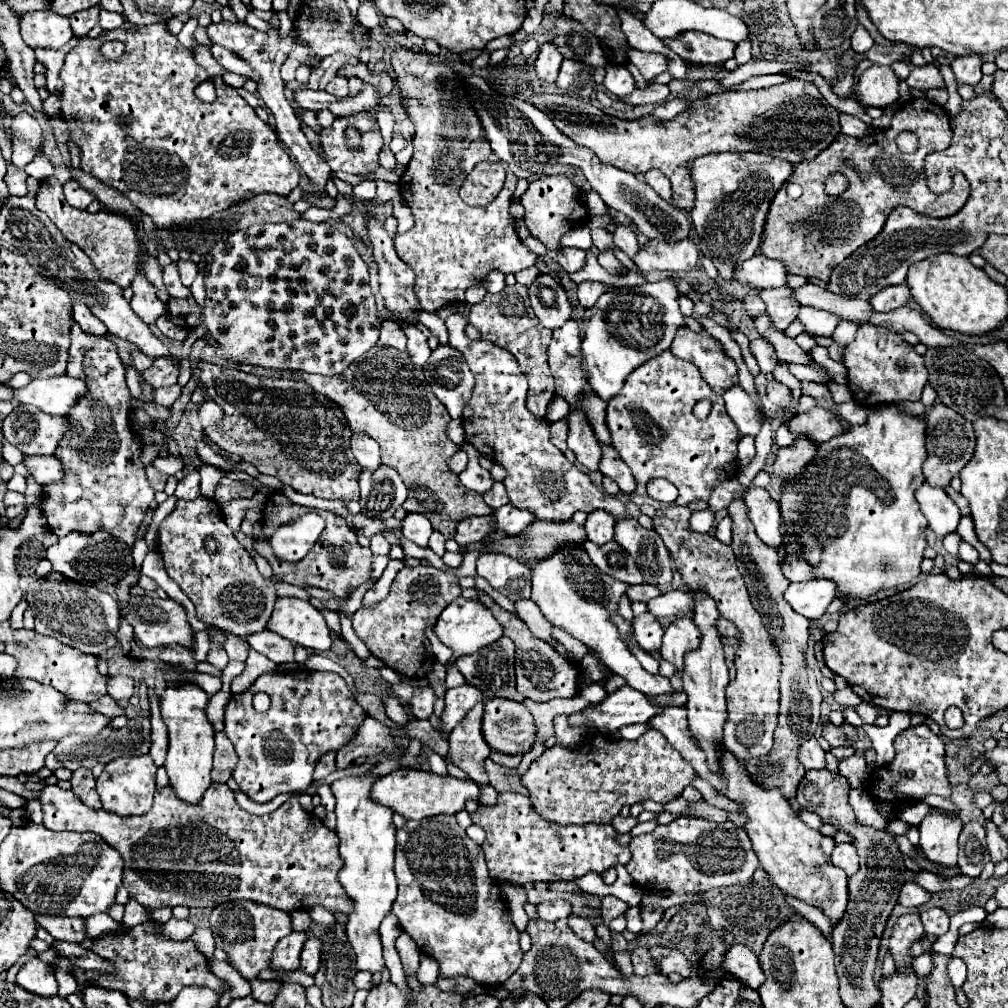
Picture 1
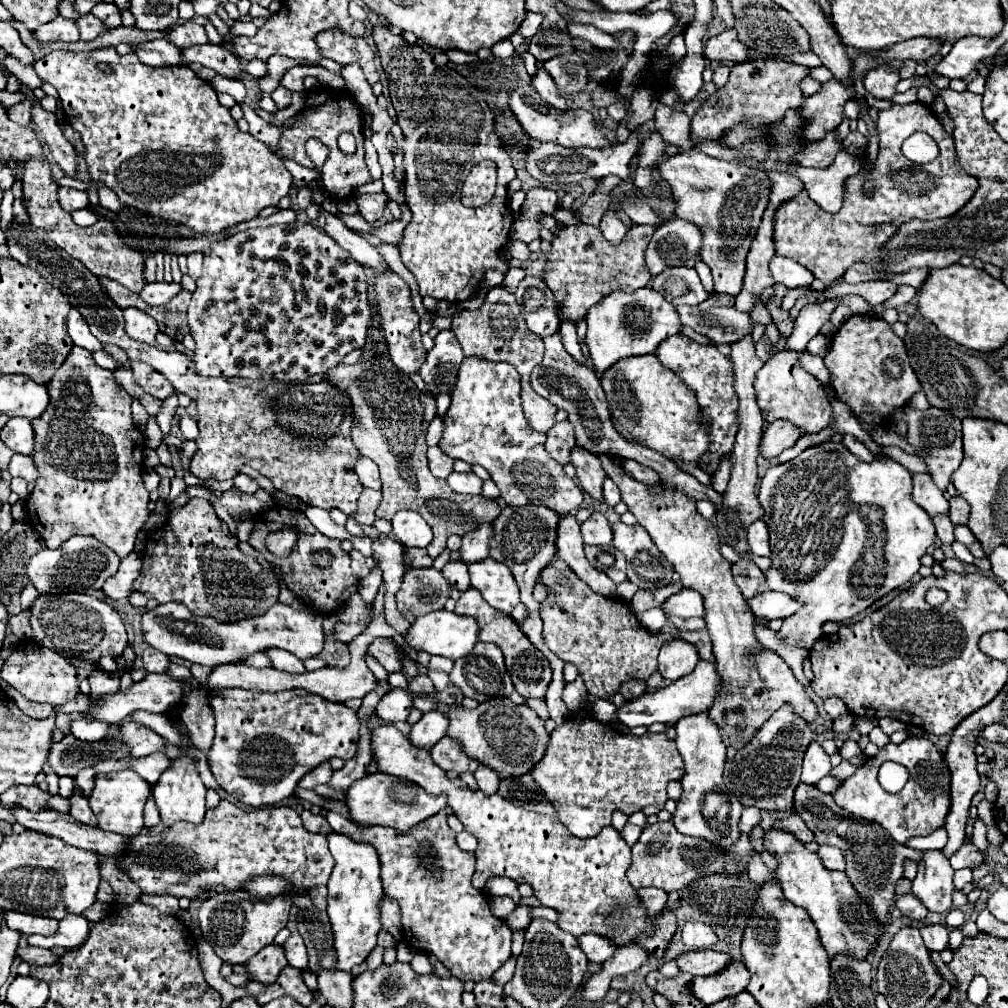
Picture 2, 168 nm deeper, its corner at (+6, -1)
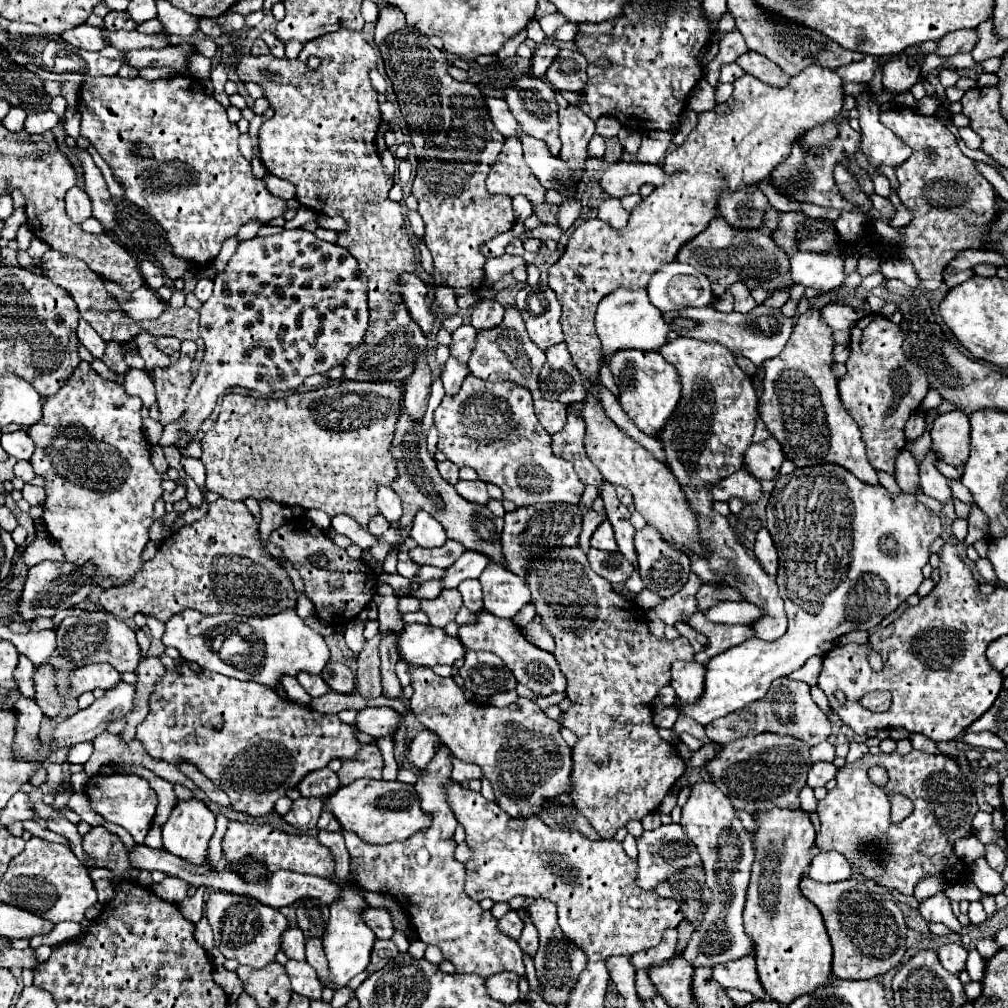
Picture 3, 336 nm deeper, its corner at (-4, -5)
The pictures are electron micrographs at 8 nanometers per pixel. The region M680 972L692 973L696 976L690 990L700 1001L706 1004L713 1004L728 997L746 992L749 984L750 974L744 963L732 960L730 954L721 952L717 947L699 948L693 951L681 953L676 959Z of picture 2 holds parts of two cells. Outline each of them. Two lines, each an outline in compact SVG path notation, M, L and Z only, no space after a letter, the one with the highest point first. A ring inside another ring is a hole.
M711 947L681 953L674 961L677 962L680 972L695 976L716 976L732 964L732 957L717 947Z
M732 960L728 968L716 976L696 976L690 990L700 1001L713 1004L728 997L746 992L750 974L744 963Z

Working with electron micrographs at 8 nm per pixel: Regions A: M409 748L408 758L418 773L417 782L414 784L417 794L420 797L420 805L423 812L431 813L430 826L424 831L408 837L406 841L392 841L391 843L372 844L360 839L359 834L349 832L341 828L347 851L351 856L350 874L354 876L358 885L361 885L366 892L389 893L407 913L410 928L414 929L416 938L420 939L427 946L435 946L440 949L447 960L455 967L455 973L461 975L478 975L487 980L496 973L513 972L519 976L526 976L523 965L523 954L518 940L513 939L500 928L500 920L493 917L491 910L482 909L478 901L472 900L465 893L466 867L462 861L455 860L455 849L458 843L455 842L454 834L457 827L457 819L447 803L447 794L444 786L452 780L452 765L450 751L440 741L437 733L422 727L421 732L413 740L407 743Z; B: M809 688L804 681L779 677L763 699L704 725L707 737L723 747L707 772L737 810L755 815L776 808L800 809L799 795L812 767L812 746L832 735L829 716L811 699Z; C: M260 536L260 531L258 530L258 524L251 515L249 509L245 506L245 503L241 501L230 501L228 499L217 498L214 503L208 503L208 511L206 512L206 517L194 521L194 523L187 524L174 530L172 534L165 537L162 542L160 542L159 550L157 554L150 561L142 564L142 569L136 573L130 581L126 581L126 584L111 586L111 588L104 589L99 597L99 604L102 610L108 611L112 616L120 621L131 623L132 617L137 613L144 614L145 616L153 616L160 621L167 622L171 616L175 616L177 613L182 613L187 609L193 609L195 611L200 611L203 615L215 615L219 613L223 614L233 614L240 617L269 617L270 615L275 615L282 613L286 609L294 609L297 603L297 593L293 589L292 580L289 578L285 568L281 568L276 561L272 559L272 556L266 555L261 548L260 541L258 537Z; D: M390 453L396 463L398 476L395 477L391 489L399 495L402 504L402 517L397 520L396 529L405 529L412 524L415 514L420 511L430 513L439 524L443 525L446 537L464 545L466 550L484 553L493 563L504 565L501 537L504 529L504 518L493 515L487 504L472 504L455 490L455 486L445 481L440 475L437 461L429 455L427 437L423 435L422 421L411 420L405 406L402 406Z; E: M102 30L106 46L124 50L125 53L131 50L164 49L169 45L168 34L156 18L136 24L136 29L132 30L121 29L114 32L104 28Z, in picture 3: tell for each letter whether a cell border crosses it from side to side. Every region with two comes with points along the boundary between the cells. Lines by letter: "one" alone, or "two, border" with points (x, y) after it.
A: two, border (442, 744), (426, 767), (418, 772)
B: two, border (722, 744), (741, 736), (769, 731), (780, 735), (797, 736), (811, 746)
C: one
D: one
E: two, border (135, 30), (142, 33), (160, 32), (165, 34)

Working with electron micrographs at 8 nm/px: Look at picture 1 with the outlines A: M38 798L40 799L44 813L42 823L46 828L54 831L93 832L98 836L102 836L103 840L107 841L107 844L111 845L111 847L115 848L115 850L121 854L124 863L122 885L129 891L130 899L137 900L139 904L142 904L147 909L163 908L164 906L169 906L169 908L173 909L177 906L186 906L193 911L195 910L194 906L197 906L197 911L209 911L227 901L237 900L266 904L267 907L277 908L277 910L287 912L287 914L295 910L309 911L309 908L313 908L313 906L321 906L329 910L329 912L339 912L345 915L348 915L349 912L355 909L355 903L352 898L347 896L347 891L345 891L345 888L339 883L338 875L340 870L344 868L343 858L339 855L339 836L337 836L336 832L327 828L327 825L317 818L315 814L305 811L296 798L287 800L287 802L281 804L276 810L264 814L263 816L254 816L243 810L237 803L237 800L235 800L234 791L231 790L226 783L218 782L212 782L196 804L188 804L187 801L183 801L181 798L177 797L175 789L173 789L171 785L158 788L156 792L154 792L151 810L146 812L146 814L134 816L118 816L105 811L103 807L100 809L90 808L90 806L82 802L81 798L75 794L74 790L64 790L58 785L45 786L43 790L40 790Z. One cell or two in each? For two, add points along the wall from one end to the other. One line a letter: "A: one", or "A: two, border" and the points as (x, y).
A: one

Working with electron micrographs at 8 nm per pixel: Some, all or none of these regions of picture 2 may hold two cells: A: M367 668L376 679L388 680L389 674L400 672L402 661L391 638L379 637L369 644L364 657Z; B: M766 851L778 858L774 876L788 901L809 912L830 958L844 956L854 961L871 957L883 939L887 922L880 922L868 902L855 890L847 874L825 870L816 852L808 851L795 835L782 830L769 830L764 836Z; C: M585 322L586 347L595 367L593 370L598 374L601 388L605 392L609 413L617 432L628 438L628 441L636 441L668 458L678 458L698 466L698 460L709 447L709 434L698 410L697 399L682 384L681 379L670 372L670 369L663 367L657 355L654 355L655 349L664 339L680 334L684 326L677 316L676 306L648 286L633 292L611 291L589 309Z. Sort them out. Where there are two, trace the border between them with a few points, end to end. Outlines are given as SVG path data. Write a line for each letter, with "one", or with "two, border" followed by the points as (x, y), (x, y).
A: two, border (367, 653), (378, 662), (389, 673)
B: one
C: two, border (653, 354), (625, 356), (611, 364), (598, 376)

